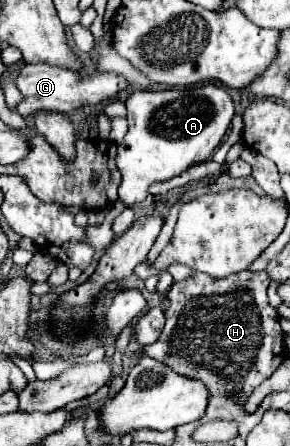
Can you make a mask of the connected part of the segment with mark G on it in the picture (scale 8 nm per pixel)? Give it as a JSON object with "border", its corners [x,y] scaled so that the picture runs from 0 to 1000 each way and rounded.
{"border":[[[86,146],[72,155],[72,168],[59,173],[59,200],[79,213],[79,226],[59,235],[59,253],[79,262],[114,258],[134,244],[155,249],[203,249],[203,253],[252,253],[300,235],[341,235],[355,226],[397,222],[417,204],[445,195],[445,182],[431,168],[403,164],[286,164],[286,159],[245,159],[197,146]]]}

